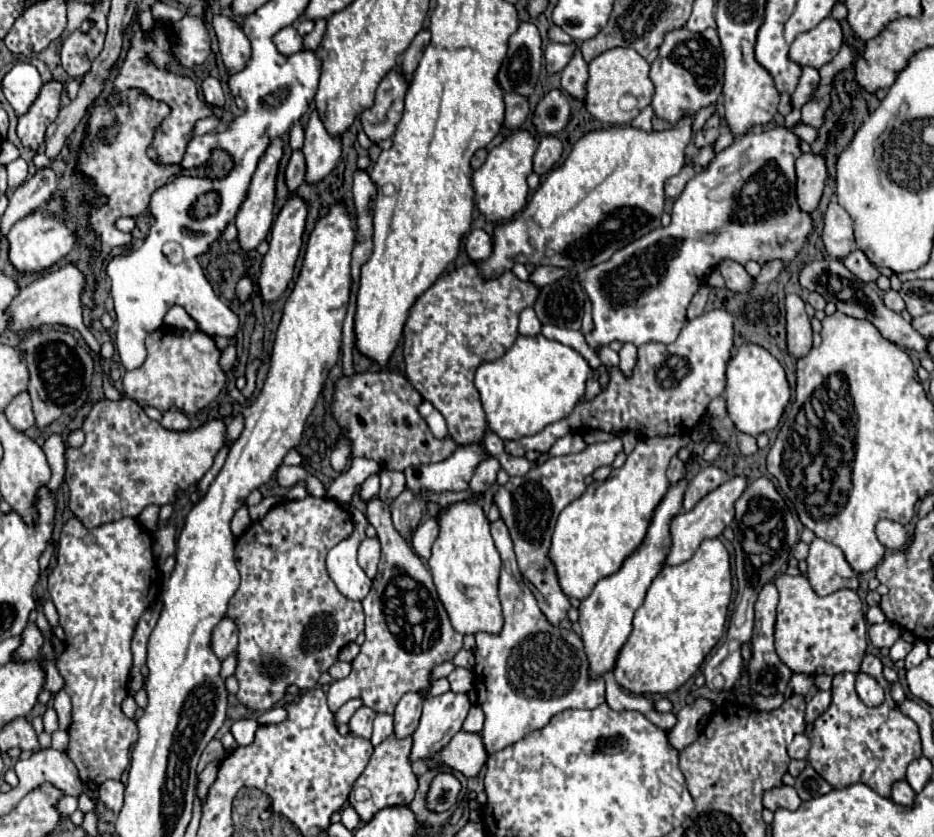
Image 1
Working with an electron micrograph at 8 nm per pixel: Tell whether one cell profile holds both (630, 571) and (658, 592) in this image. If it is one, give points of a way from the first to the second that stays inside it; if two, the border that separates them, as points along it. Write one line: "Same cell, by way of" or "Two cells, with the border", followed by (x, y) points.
Two cells, with the border (628, 638), (632, 631), (635, 613), (643, 604), (647, 589), (649, 589), (653, 579), (655, 579), (666, 564)

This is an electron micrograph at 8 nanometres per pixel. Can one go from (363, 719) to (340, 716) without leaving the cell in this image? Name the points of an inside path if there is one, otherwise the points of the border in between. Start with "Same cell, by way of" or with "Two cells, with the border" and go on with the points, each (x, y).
Two cells, with the border (348, 723), (355, 714), (355, 711), (363, 705)

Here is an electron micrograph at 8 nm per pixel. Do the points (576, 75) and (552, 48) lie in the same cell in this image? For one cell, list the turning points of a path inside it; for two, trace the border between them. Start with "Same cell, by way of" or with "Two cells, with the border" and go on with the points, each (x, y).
Two cells, with the border (558, 75), (560, 72), (563, 72), (563, 69), (569, 64), (569, 61), (571, 61), (579, 49)

